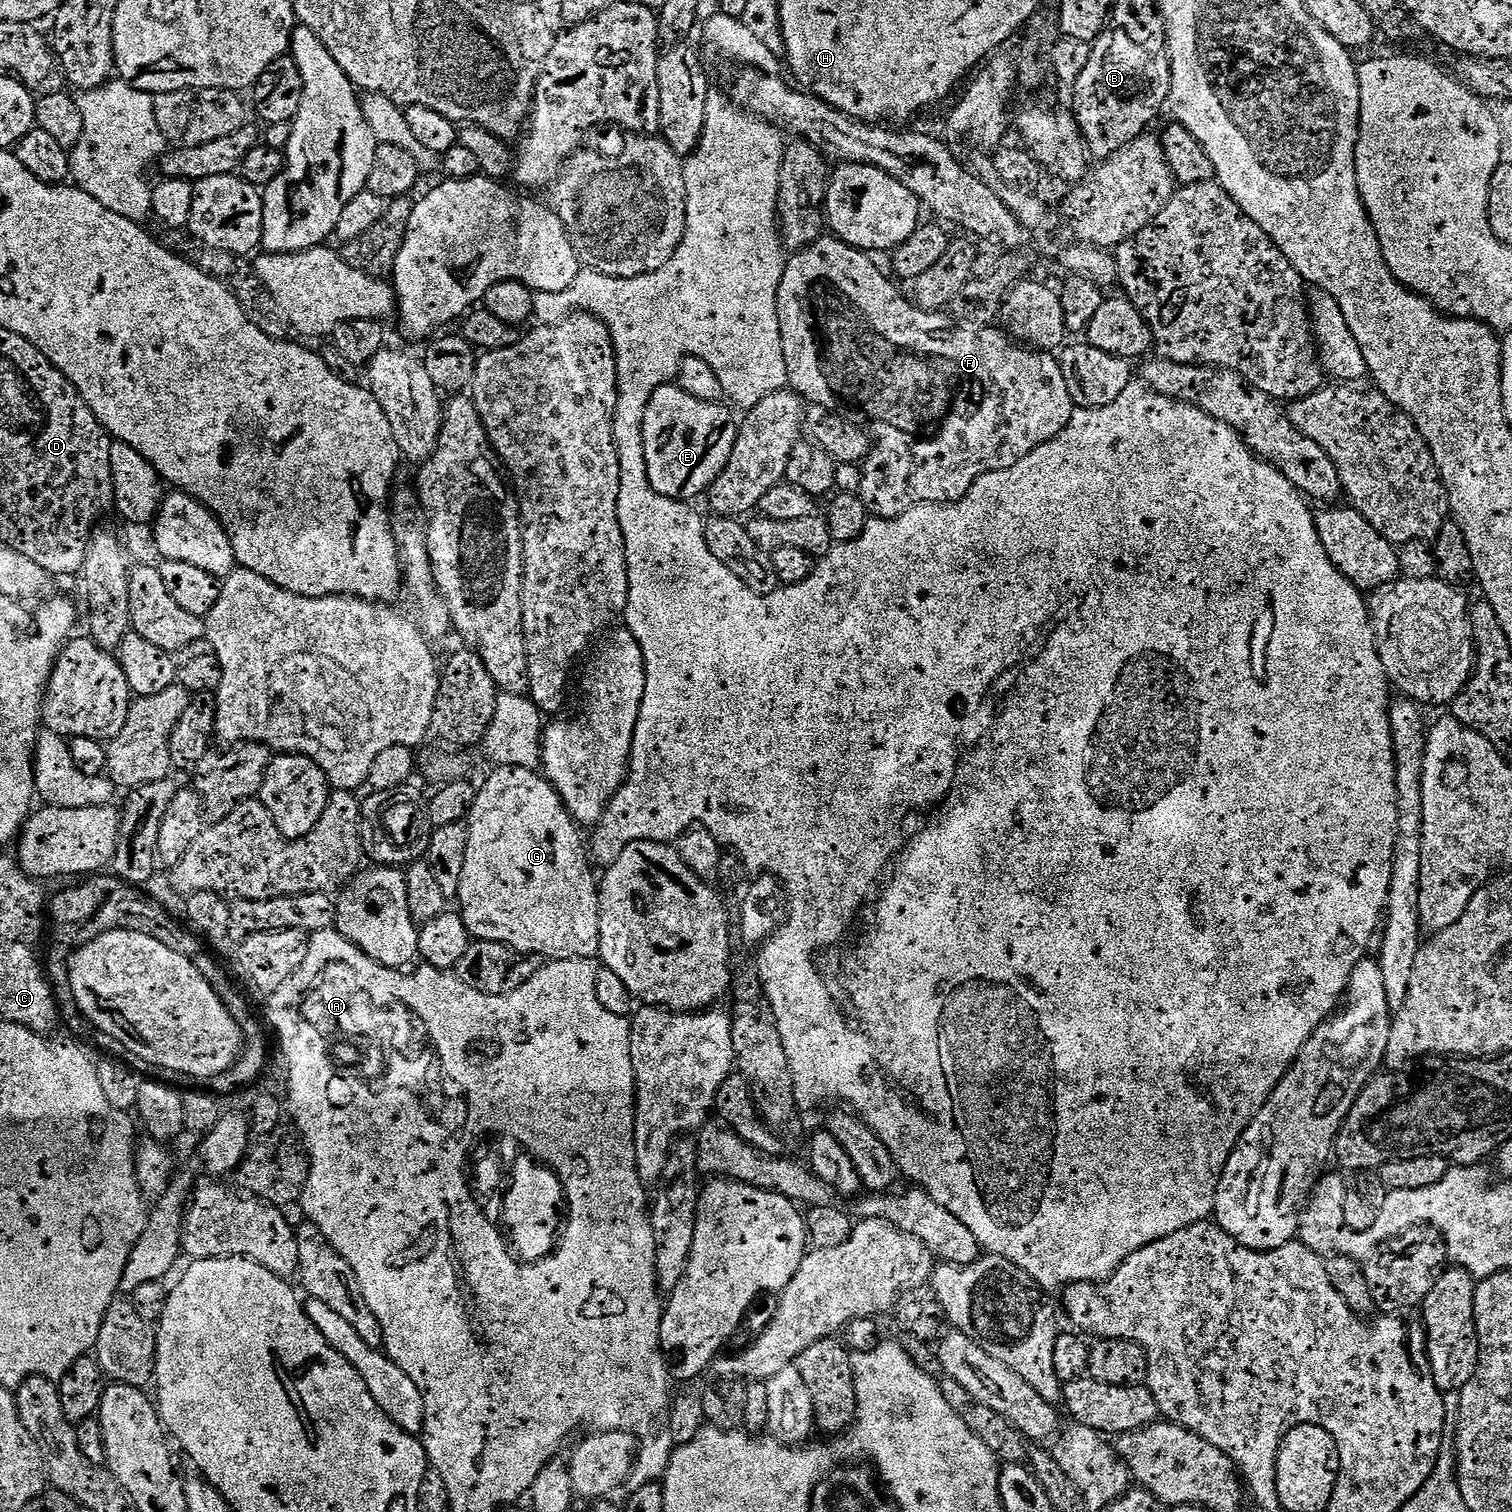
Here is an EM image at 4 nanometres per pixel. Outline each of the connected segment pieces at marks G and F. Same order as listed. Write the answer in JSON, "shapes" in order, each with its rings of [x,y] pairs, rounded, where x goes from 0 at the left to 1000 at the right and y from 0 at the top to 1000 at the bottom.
{"shapes":[[[[329,507],[318,518],[315,522],[313,533],[310,538],[310,559],[308,560],[308,570],[311,572],[311,579],[306,581],[306,586],[303,593],[303,603],[307,607],[310,616],[315,622],[326,622],[330,624],[337,626],[343,630],[353,630],[363,636],[366,635],[392,635],[397,628],[397,588],[395,577],[392,577],[390,563],[388,556],[384,554],[384,548],[379,542],[368,522],[362,518],[356,510],[351,508]]],[[[546,155],[534,164],[528,165],[526,168],[522,169],[519,175],[517,187],[515,189],[515,213],[523,259],[535,268],[543,267],[546,271],[554,272],[557,276],[571,282],[575,286],[578,293],[568,310],[569,312],[567,327],[577,342],[589,343],[597,341],[598,337],[603,336],[604,333],[634,332],[643,323],[643,319],[647,315],[669,310],[681,300],[690,297],[692,291],[696,291],[702,284],[705,284],[710,268],[708,258],[705,258],[705,250],[702,250],[700,237],[698,235],[675,229],[661,216],[636,214],[628,210],[624,206],[614,206],[611,204],[605,203],[601,196],[600,198],[595,193],[595,190],[591,189],[586,192],[585,187],[588,183],[577,172],[579,171],[575,167],[562,163],[550,155]]]]}

